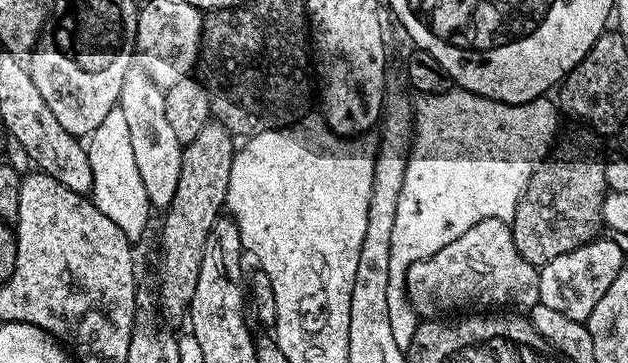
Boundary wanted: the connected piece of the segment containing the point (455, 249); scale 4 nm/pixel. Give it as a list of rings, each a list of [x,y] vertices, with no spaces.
[[[496,216],[481,219],[432,257],[409,265],[405,276],[406,298],[418,317],[433,318],[477,303],[501,304],[505,300],[505,288],[517,307],[514,309],[525,310],[521,308],[538,307],[540,277],[538,265],[517,256],[507,246],[507,222]]]

